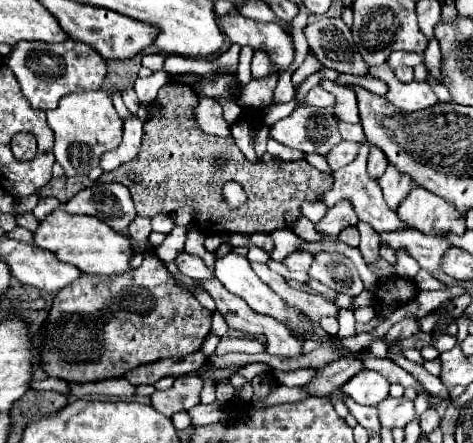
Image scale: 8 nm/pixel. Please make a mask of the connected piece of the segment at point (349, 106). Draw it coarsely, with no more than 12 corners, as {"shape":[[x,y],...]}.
{"shape":[[327,78],[319,84],[335,96],[337,120],[357,124],[355,92]]}

